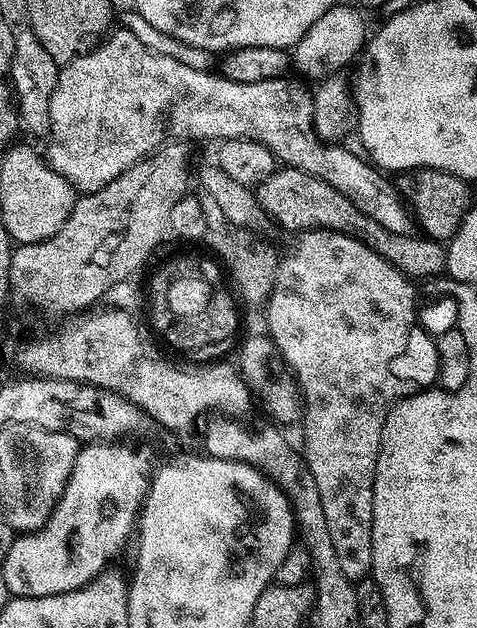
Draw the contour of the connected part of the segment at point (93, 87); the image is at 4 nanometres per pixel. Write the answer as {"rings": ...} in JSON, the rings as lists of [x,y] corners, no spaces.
{"rings":[[[123,29],[113,30],[101,42],[100,46],[95,47],[90,53],[86,53],[82,57],[78,57],[74,62],[65,63],[60,67],[58,85],[54,89],[54,93],[50,99],[50,140],[52,139],[52,144],[49,145],[48,151],[46,150],[48,162],[52,164],[52,168],[56,172],[62,177],[66,177],[66,181],[70,181],[70,185],[76,188],[77,192],[87,193],[110,185],[110,181],[114,181],[114,177],[126,173],[126,169],[133,167],[139,159],[147,159],[157,149],[173,141],[189,141],[188,139],[216,139],[215,141],[253,139],[269,147],[281,164],[310,173],[314,177],[326,181],[326,185],[334,185],[334,189],[338,189],[338,193],[342,193],[342,197],[350,197],[350,201],[354,201],[354,205],[358,205],[358,209],[362,209],[362,213],[366,213],[366,217],[374,217],[374,221],[378,221],[378,225],[390,229],[390,233],[413,234],[413,216],[409,213],[395,186],[389,180],[387,183],[383,179],[385,176],[367,158],[361,157],[359,154],[356,156],[354,152],[347,151],[344,145],[326,146],[317,138],[316,130],[314,129],[312,91],[309,88],[304,88],[303,85],[305,86],[305,84],[303,82],[297,81],[298,83],[295,83],[294,80],[288,79],[289,77],[281,77],[258,81],[257,83],[239,83],[238,81],[230,81],[224,78],[223,74],[212,74],[211,70],[199,71],[198,69],[190,69],[187,65],[182,65],[182,61],[174,61],[174,57],[166,57],[165,55],[159,55],[150,49],[146,49],[146,45],[142,45],[142,41],[138,41],[138,37],[134,37],[134,33]]]}

